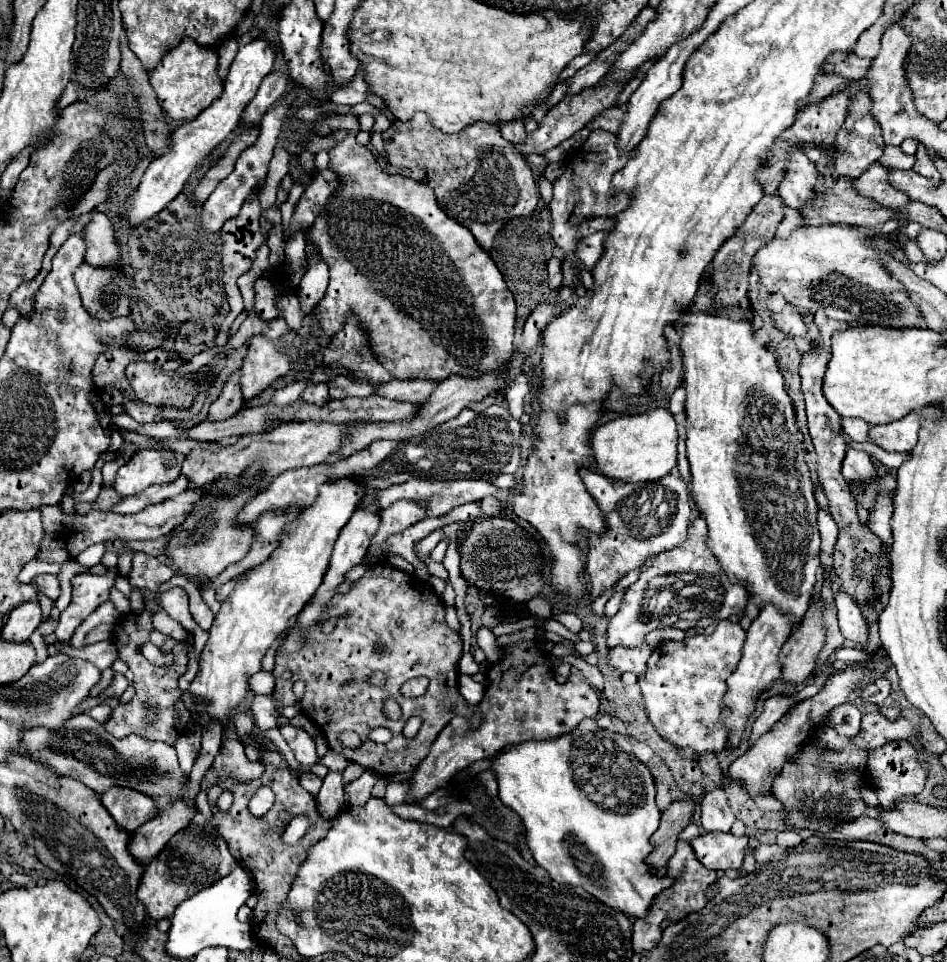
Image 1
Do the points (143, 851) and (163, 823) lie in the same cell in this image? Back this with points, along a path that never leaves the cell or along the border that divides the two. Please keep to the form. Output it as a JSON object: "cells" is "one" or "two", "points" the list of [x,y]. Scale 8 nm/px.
{"cells":"one","points":[[149,853],[152,841]]}

